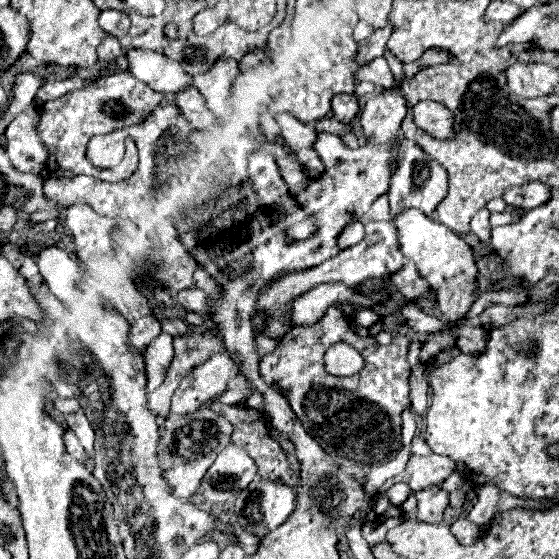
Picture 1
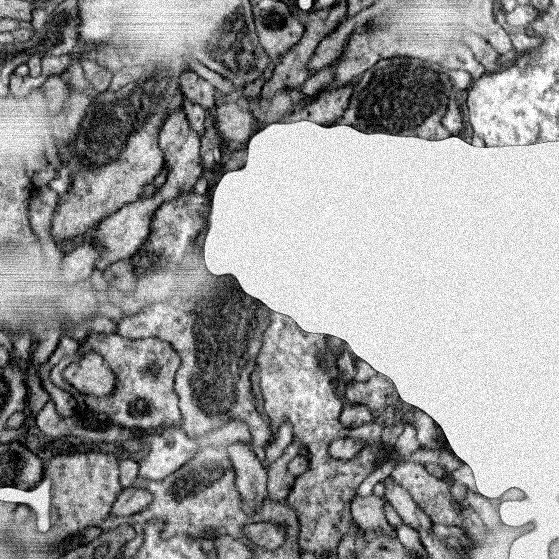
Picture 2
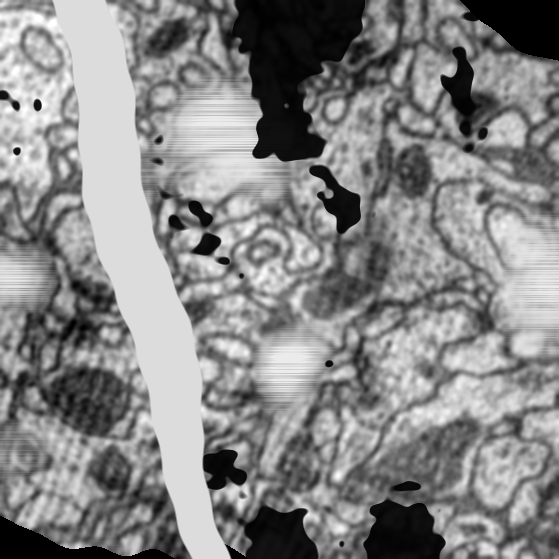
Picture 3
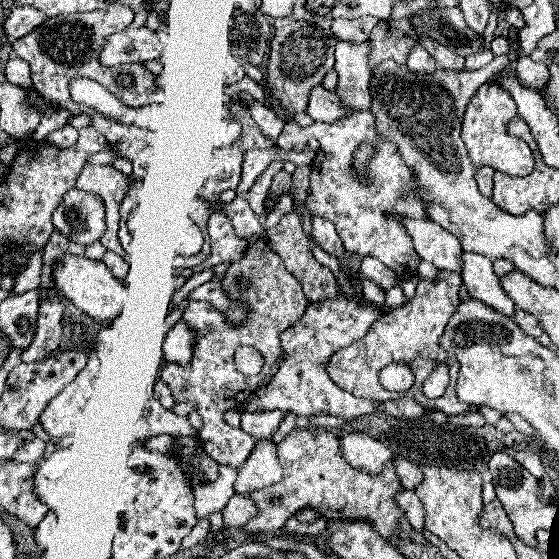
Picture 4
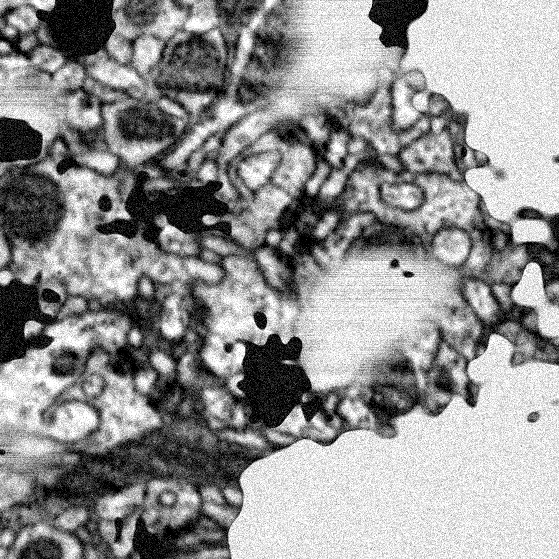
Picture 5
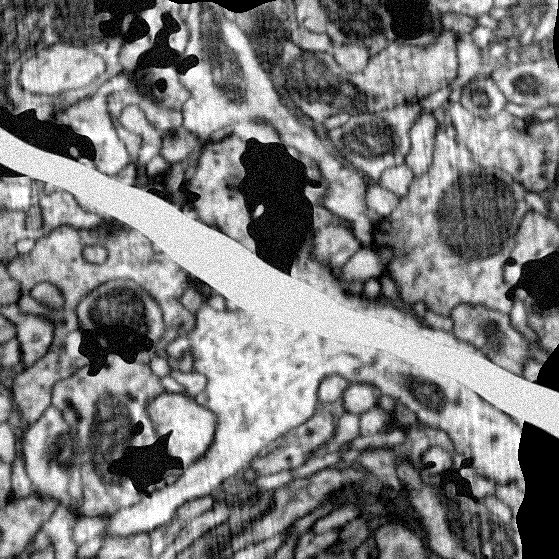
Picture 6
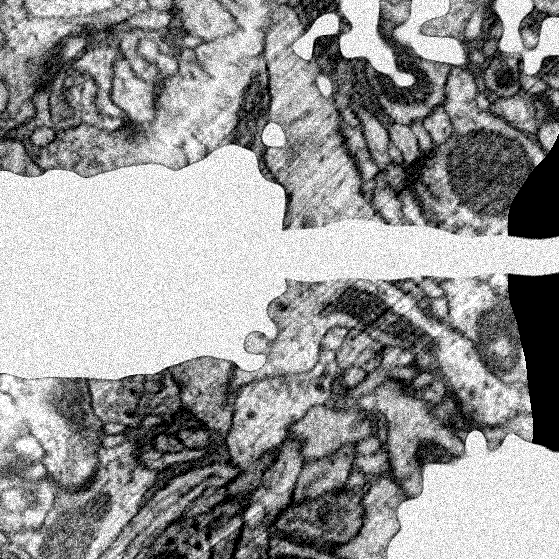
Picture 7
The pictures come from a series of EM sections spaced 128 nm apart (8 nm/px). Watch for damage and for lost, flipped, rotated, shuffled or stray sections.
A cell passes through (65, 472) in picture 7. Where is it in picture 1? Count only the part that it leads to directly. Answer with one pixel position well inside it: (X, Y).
(420, 182)

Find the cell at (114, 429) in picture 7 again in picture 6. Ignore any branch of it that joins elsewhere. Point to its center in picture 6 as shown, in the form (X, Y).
(87, 528)

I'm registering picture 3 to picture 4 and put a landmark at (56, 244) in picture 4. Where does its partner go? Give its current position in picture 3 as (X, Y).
(188, 196)

